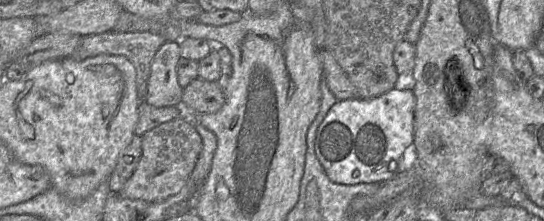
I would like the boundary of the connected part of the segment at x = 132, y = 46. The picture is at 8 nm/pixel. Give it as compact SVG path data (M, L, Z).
M112 30L84 36L70 57L81 61L100 54L125 56L135 67L138 97L144 103L152 60L165 42L166 39L159 32Z

